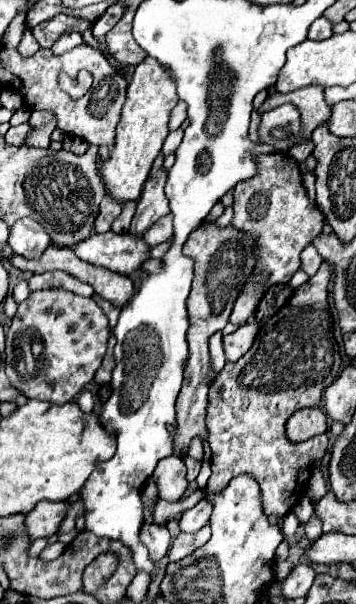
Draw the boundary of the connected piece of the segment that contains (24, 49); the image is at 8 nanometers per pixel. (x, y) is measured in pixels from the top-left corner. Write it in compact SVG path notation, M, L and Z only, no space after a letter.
M29 29L23 33L23 39L21 39L21 43L19 43L17 51L19 51L23 57L31 57L33 53L37 53L37 51L39 51L39 43L33 39L33 35L31 35L31 31L29 31Z

